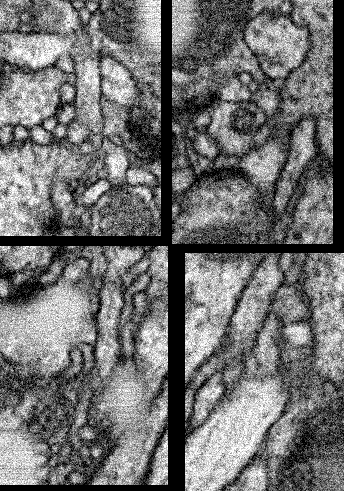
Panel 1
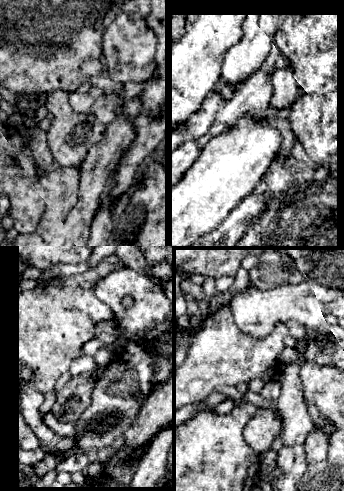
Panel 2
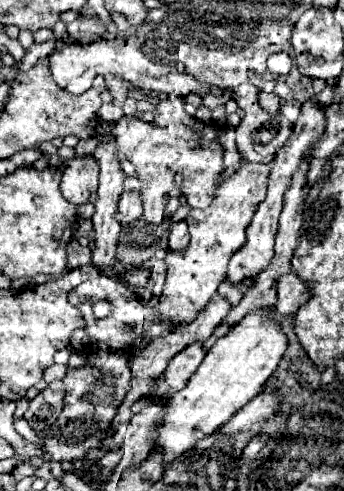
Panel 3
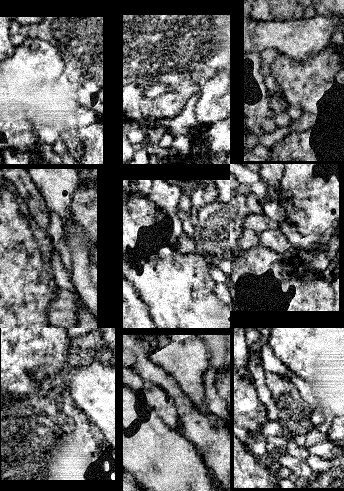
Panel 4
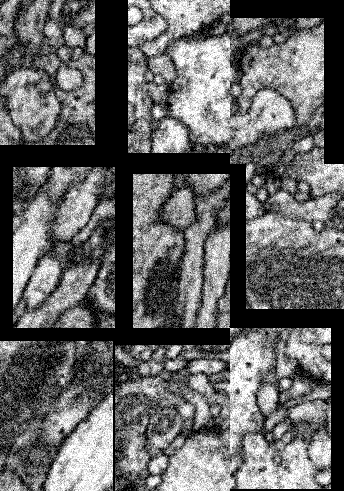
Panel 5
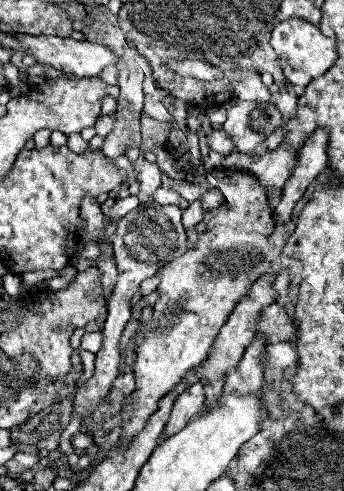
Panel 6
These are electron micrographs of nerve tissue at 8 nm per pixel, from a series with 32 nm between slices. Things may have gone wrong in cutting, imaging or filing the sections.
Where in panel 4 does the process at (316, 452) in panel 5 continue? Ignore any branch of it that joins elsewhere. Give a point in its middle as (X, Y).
(229, 186)

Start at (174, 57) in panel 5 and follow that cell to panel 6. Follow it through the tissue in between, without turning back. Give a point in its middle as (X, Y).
(35, 211)

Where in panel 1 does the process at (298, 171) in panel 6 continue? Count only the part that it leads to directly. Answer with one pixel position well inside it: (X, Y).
(302, 147)

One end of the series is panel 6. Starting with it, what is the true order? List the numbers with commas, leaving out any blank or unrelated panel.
6, 1, 4, 2, 3, 5

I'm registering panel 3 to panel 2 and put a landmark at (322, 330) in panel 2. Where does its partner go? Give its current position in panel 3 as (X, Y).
(138, 85)

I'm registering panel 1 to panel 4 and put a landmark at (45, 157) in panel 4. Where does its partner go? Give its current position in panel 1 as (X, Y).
(274, 128)

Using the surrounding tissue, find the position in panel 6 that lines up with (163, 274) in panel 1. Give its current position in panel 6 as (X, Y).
(174, 293)

